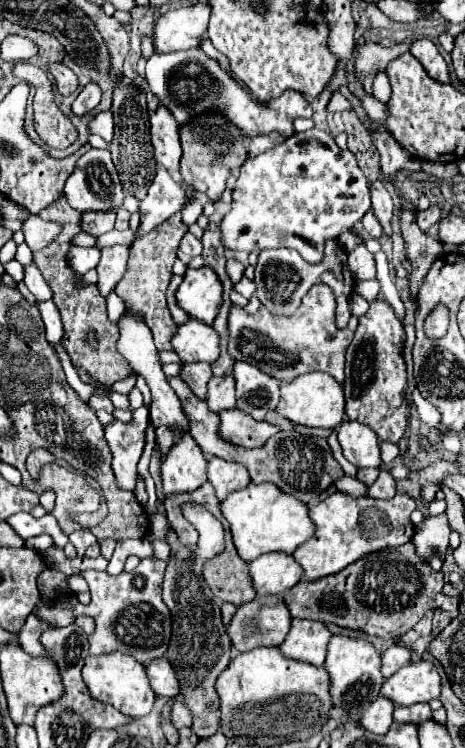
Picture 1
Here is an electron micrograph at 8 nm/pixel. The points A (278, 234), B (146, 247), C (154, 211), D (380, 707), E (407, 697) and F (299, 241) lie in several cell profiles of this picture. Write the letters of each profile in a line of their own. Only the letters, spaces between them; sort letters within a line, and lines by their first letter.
A F
B
C
D
E

